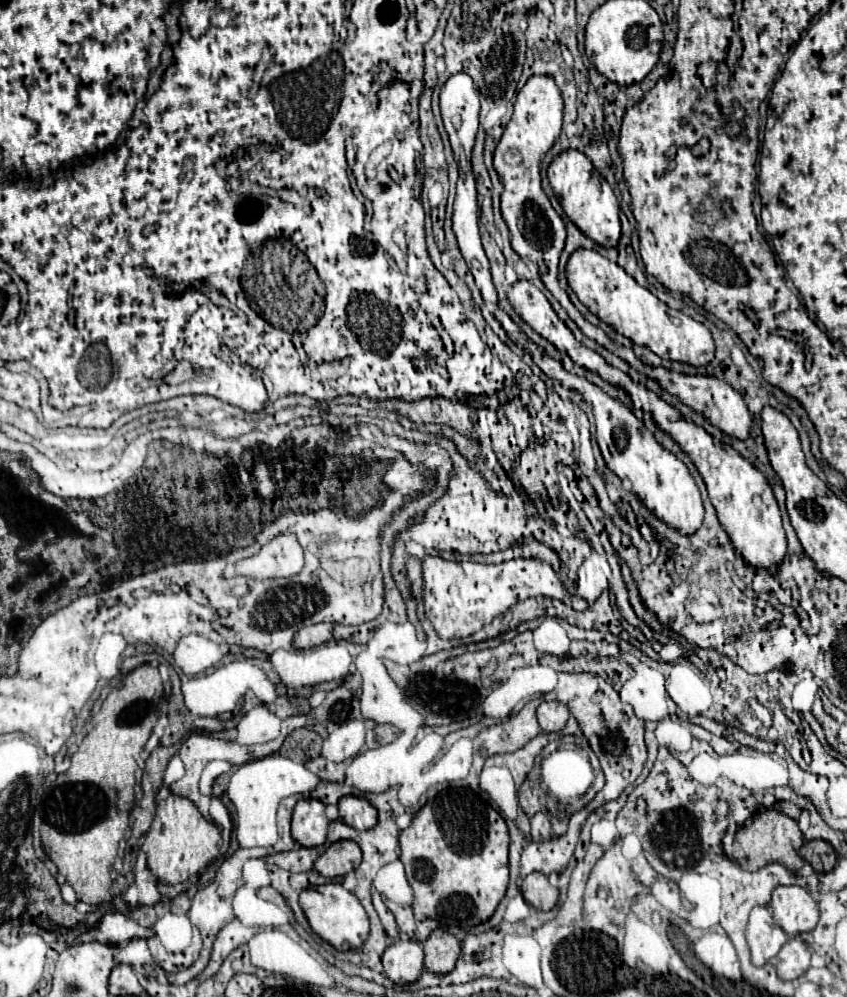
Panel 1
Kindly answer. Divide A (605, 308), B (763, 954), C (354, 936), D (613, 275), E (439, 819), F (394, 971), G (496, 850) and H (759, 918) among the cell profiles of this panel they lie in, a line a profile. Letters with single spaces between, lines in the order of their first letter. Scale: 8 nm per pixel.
A D
B H
C
E G
F

